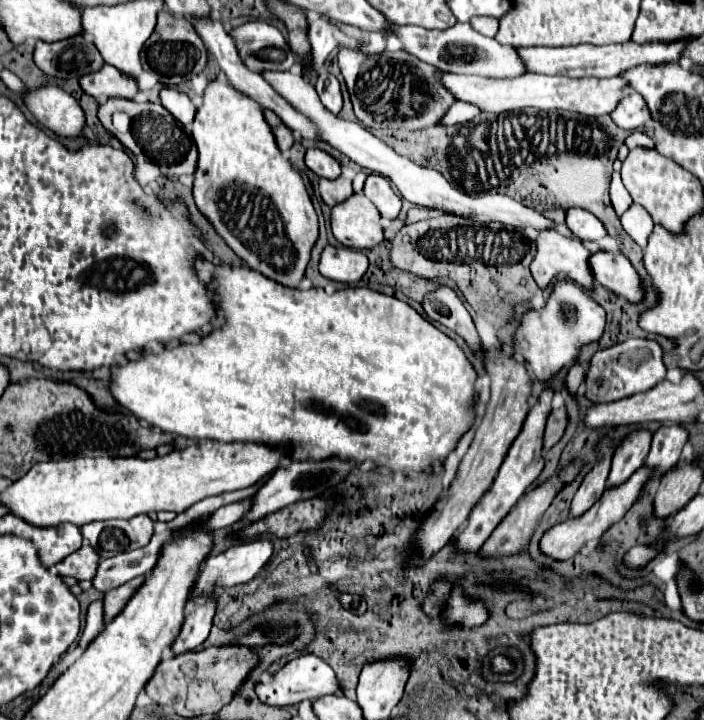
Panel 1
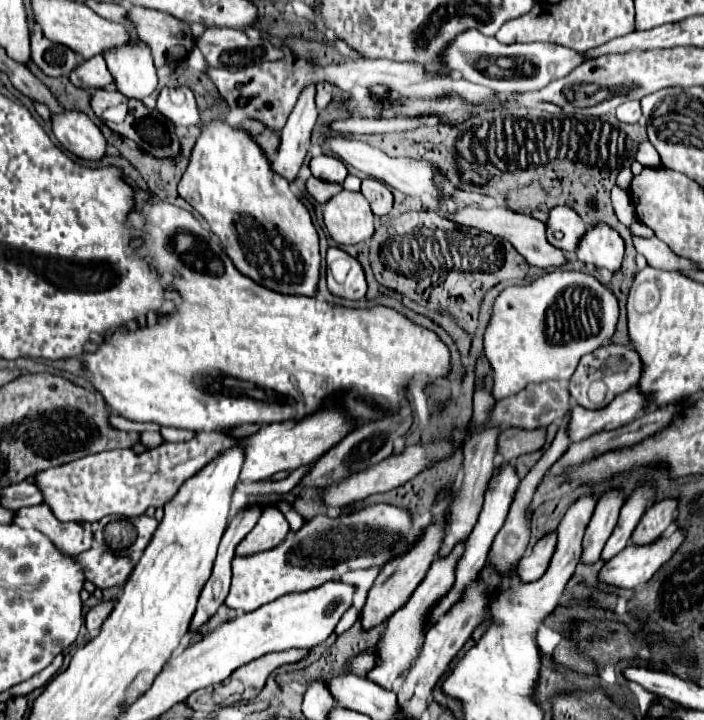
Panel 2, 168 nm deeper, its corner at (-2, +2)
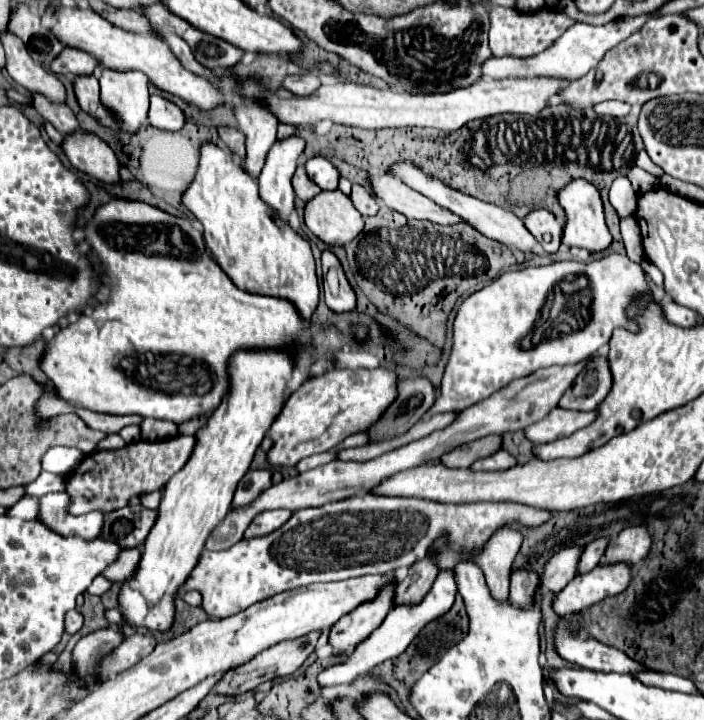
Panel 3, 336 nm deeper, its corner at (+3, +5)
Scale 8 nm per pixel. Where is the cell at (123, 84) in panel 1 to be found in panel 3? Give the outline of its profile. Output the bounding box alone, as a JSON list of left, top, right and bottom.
[51,46,97,76]

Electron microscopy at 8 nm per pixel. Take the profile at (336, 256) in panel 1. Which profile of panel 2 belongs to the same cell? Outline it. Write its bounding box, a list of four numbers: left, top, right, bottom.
[328,257,366,299]

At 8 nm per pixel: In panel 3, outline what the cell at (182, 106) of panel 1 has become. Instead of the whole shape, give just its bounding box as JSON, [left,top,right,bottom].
[149,96,185,130]

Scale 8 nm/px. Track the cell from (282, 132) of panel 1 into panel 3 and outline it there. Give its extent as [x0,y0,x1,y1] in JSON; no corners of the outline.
[217,128,245,158]

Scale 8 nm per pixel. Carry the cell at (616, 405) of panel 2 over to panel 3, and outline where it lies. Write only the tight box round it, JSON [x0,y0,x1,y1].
[523,408,597,444]

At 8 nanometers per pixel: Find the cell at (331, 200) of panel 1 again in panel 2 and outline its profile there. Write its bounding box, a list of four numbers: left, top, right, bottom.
[306,177,342,203]

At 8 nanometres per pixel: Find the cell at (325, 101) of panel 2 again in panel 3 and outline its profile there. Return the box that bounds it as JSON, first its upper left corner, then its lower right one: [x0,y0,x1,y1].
[283,74,321,96]

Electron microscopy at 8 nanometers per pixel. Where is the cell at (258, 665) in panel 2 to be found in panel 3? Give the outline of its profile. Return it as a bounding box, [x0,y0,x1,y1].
[235,632,321,694]

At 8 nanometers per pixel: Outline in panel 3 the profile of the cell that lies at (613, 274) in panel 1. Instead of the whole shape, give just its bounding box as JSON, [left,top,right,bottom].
[557,180,611,252]

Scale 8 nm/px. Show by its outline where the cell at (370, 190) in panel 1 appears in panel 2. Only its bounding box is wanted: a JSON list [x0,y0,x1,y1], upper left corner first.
[362,179,394,217]

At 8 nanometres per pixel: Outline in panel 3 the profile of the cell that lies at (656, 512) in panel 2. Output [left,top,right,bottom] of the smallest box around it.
[601,526,651,566]

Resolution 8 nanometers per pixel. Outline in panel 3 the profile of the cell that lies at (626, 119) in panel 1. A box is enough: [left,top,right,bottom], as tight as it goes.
[593,102,629,118]

